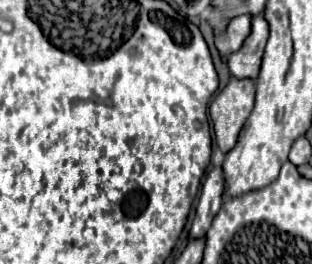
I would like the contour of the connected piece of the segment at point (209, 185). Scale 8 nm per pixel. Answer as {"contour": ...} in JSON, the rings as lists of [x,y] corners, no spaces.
{"contour":[[[214,167],[206,175],[206,181],[202,185],[202,193],[200,193],[196,217],[194,217],[194,223],[192,223],[192,229],[190,229],[190,239],[202,239],[206,235],[206,231],[208,231],[214,215],[220,211],[222,193],[224,193],[222,169]]]}

